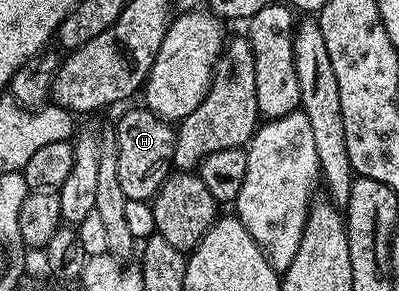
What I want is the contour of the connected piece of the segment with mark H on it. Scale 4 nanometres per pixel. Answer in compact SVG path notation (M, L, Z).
M138 105L129 111L117 123L117 172L119 186L123 188L126 199L152 200L161 188L162 176L152 175L160 163L168 164L173 157L173 146L177 140L177 132L172 122L161 119L144 106Z

